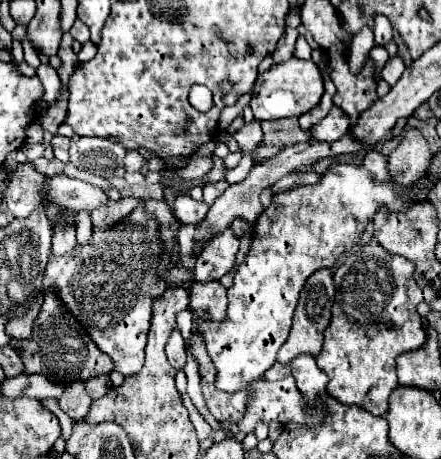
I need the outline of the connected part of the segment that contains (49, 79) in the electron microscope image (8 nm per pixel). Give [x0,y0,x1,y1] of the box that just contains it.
[37,63,61,107]

